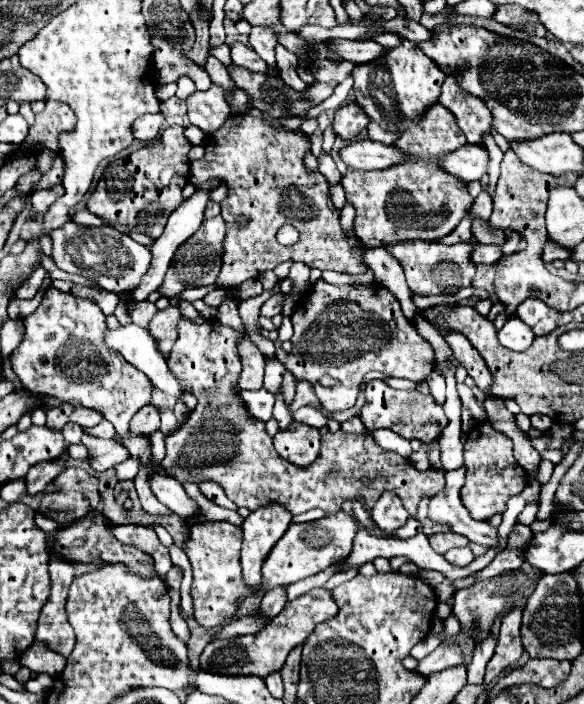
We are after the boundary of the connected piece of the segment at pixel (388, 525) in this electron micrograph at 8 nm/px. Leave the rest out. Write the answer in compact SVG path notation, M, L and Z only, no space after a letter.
M384 494L380 502L372 508L372 520L382 528L382 530L398 530L400 526L406 524L408 512L404 510L400 498L396 494Z

